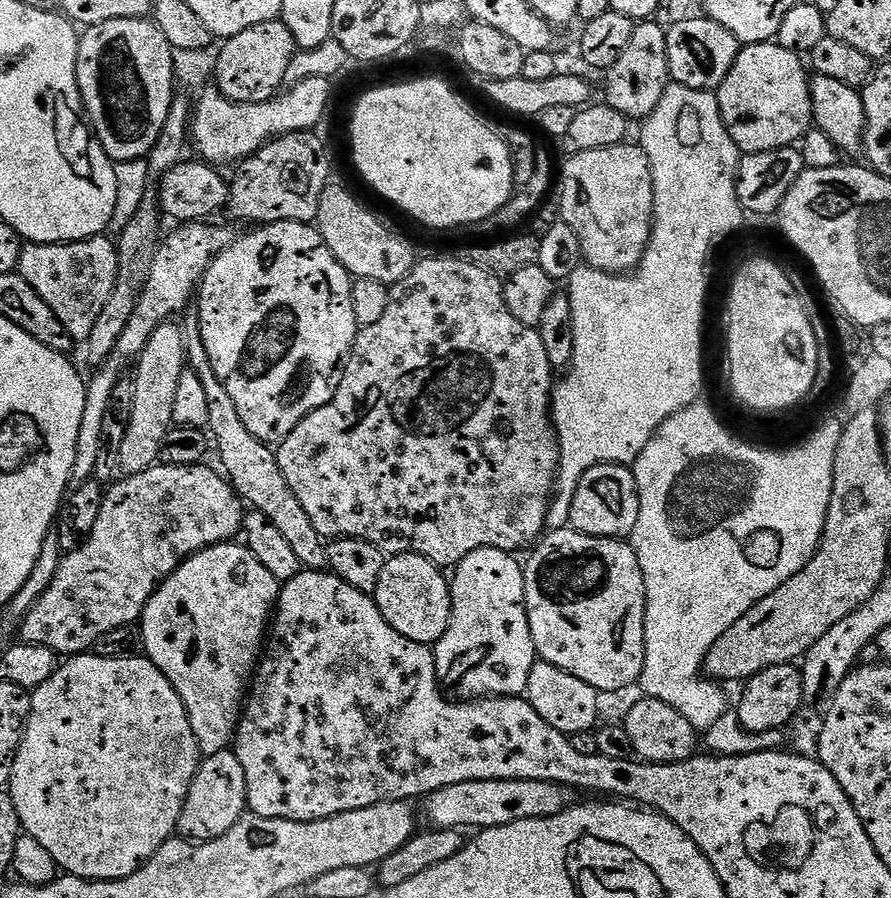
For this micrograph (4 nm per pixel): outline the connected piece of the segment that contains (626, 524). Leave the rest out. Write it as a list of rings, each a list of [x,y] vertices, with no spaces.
[[[599,464],[580,480],[573,500],[571,527],[587,536],[631,537],[640,513],[640,499],[631,467],[622,464]]]

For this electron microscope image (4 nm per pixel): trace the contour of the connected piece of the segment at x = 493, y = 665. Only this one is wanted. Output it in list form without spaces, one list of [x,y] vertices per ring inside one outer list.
[[[499,552],[498,557],[492,556],[492,560],[496,560],[496,564],[482,564],[480,561],[464,560],[462,563],[455,565],[454,573],[456,572],[456,577],[451,577],[450,580],[450,587],[452,589],[452,617],[448,623],[446,634],[441,640],[436,641],[434,645],[434,655],[436,657],[436,679],[439,680],[441,689],[445,693],[459,698],[461,701],[476,702],[481,698],[499,698],[501,696],[520,698],[528,691],[528,679],[530,678],[532,668],[538,663],[538,657],[536,655],[536,647],[532,641],[532,635],[530,634],[528,610],[524,604],[524,569],[521,561],[518,562],[516,559],[517,557],[513,553]]]

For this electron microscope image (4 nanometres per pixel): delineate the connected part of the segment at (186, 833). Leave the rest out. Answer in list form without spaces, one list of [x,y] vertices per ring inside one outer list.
[[[228,749],[205,757],[192,779],[186,802],[179,814],[176,832],[195,843],[212,841],[225,836],[238,824],[248,810],[248,786],[246,772],[235,751]]]

